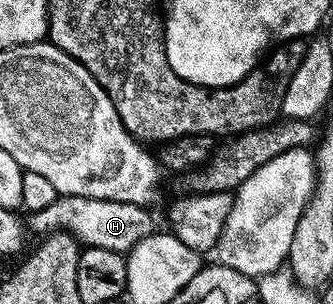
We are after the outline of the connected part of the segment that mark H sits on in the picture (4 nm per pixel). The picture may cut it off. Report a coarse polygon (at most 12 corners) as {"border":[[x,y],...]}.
{"border":[[61,195],[31,212],[39,235],[67,231],[124,255],[155,232],[146,207]]}

